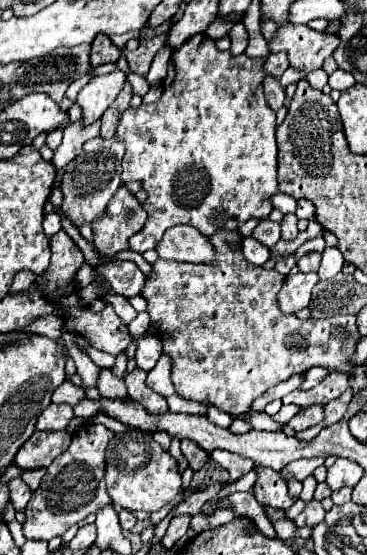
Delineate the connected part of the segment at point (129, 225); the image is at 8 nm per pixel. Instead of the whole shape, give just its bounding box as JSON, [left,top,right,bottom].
[91,185,147,257]

